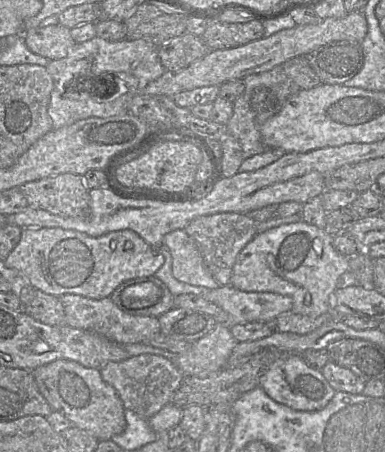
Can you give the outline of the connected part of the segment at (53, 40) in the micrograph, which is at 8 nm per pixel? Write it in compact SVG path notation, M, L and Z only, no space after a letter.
M61 24L27 29L24 39L30 51L50 60L66 57L75 45L71 29Z

